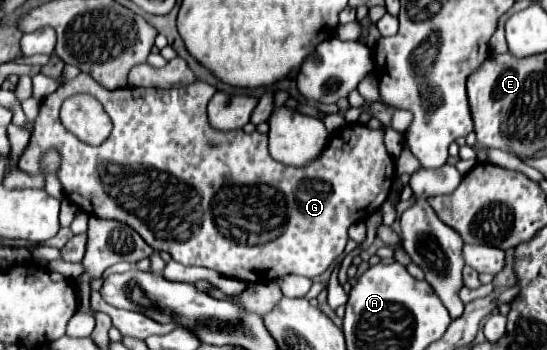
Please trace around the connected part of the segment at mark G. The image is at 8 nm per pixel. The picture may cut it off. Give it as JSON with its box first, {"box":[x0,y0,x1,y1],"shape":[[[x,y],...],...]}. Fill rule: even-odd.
{"box":[19,73,395,283],"shape":[[[79,73],[73,81],[65,83],[63,87],[59,87],[55,93],[51,93],[49,97],[45,97],[41,101],[39,115],[35,119],[35,131],[33,131],[33,137],[31,137],[27,149],[21,155],[19,169],[25,171],[25,173],[33,173],[33,175],[43,173],[43,165],[41,165],[43,155],[47,151],[51,151],[51,149],[57,149],[59,155],[61,155],[61,165],[59,165],[57,177],[61,181],[65,197],[71,199],[71,203],[77,209],[85,211],[87,215],[97,215],[97,217],[103,217],[103,219],[117,219],[117,221],[123,221],[123,223],[131,225],[147,241],[149,247],[153,247],[157,251],[161,251],[161,249],[167,251],[181,265],[207,267],[207,269],[217,271],[223,277],[241,279],[245,283],[251,283],[251,279],[253,281],[269,283],[269,281],[275,281],[275,279],[285,277],[285,275],[303,275],[303,277],[317,277],[317,275],[321,275],[343,253],[345,243],[347,243],[347,229],[349,229],[349,225],[365,221],[375,211],[379,211],[379,207],[387,201],[387,197],[391,193],[391,185],[393,185],[393,177],[395,177],[395,161],[387,153],[387,149],[383,145],[383,129],[369,129],[369,127],[359,125],[359,123],[347,125],[345,129],[341,129],[341,131],[331,135],[329,145],[325,147],[325,151],[321,153],[321,157],[317,161],[313,161],[311,165],[307,165],[303,169],[295,169],[295,167],[287,167],[287,165],[277,163],[277,161],[271,159],[271,155],[267,151],[267,135],[261,135],[257,131],[253,135],[247,135],[241,129],[237,129],[237,131],[213,129],[209,125],[209,121],[207,121],[207,101],[213,97],[213,93],[215,93],[215,89],[211,85],[199,83],[199,81],[187,85],[187,87],[171,87],[171,89],[161,89],[161,87],[125,87],[125,89],[107,91],[107,89],[99,87],[87,73]],[[71,93],[91,93],[91,95],[97,95],[97,99],[101,101],[101,105],[105,107],[107,115],[113,121],[113,133],[109,135],[109,139],[105,143],[101,143],[97,147],[87,145],[87,143],[79,141],[75,135],[71,135],[71,131],[67,131],[61,125],[59,109],[61,109],[61,103],[67,97],[71,97]]]}

